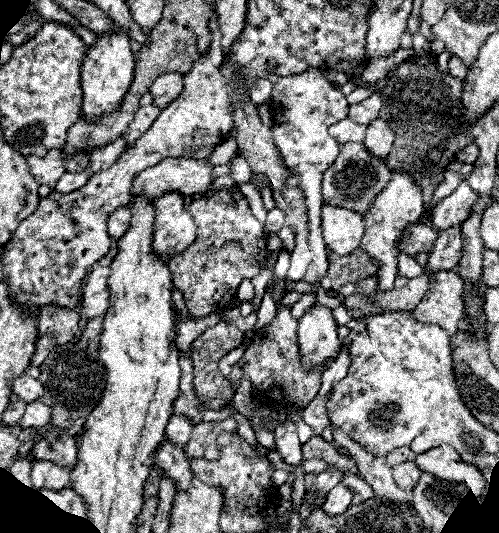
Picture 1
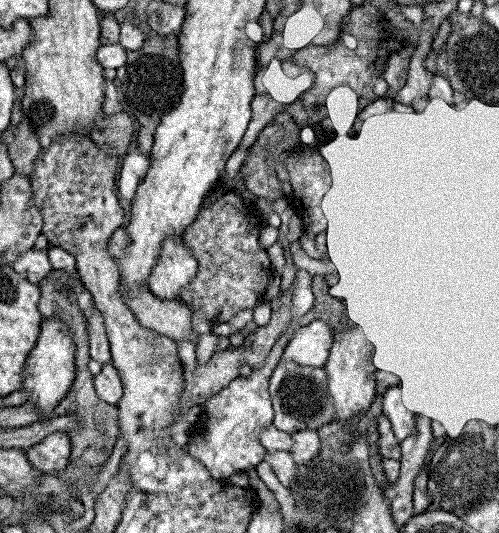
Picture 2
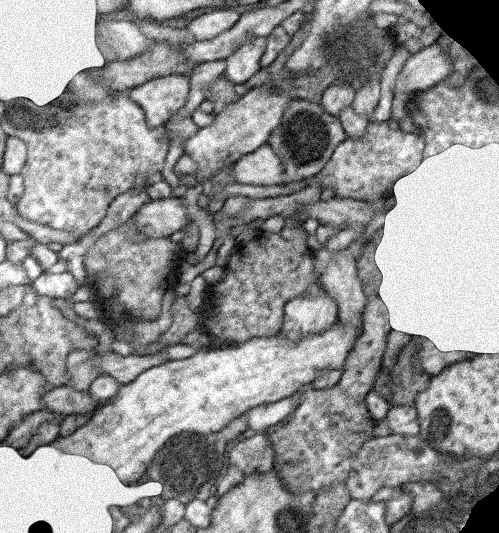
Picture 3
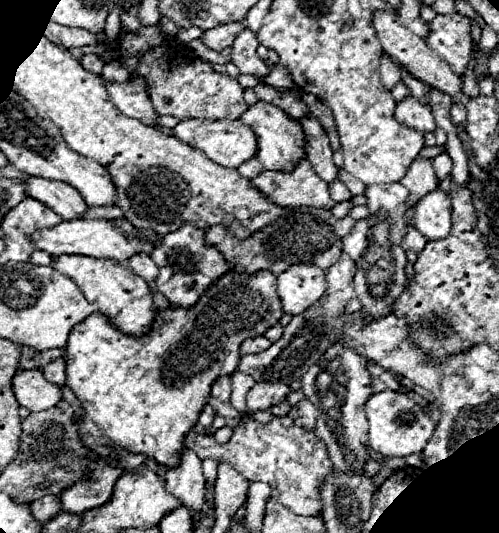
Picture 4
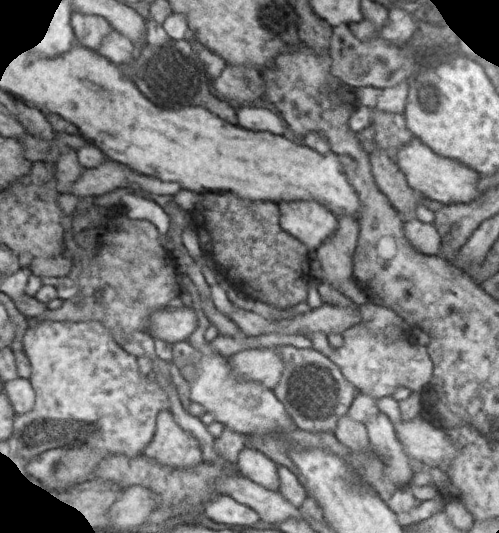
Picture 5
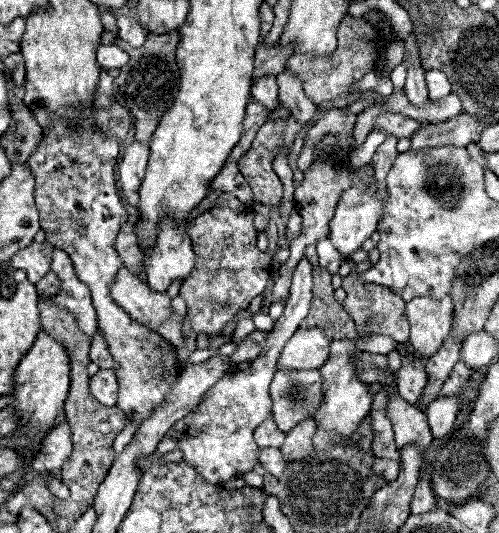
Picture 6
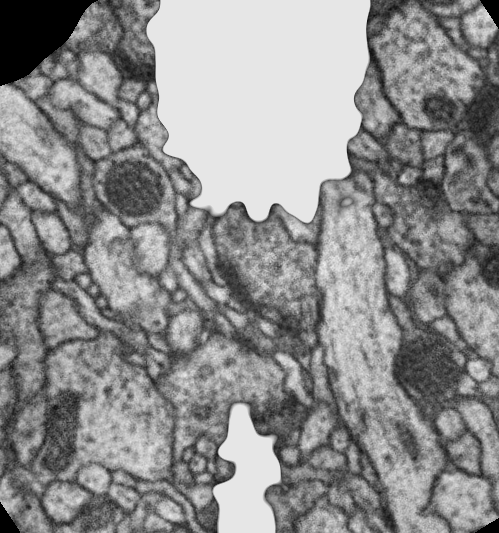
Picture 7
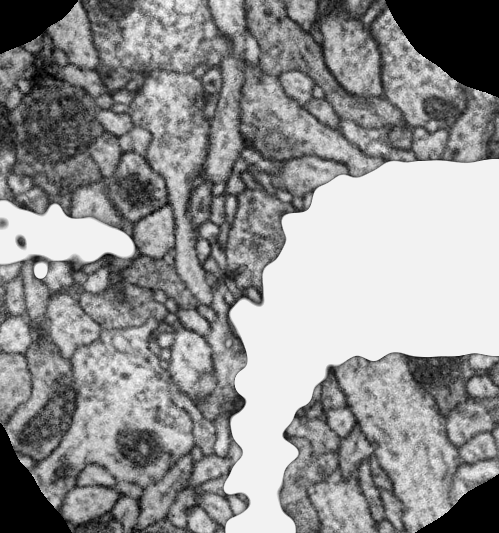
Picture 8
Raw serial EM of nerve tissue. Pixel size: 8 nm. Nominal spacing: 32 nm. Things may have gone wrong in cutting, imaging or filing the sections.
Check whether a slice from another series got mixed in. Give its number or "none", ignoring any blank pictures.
4

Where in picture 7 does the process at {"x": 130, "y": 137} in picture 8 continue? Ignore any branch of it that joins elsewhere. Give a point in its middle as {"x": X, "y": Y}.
{"x": 119, "y": 136}

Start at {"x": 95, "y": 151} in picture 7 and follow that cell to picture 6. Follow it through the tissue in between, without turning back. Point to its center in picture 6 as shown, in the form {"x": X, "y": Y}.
{"x": 298, "y": 445}

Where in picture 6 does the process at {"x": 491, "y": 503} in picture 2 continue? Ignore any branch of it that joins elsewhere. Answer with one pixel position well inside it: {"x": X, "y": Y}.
{"x": 476, "y": 516}

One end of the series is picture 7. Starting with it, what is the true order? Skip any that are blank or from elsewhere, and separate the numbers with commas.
7, 5, 3, 2, 1, 8, 6

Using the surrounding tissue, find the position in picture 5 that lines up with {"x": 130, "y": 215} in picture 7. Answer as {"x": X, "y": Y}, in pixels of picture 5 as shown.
{"x": 285, "y": 391}

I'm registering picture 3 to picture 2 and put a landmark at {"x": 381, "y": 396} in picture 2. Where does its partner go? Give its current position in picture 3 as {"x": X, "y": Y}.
{"x": 248, "y": 82}

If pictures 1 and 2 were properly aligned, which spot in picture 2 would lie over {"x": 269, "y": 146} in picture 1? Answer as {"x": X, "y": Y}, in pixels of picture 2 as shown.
{"x": 207, "y": 390}

